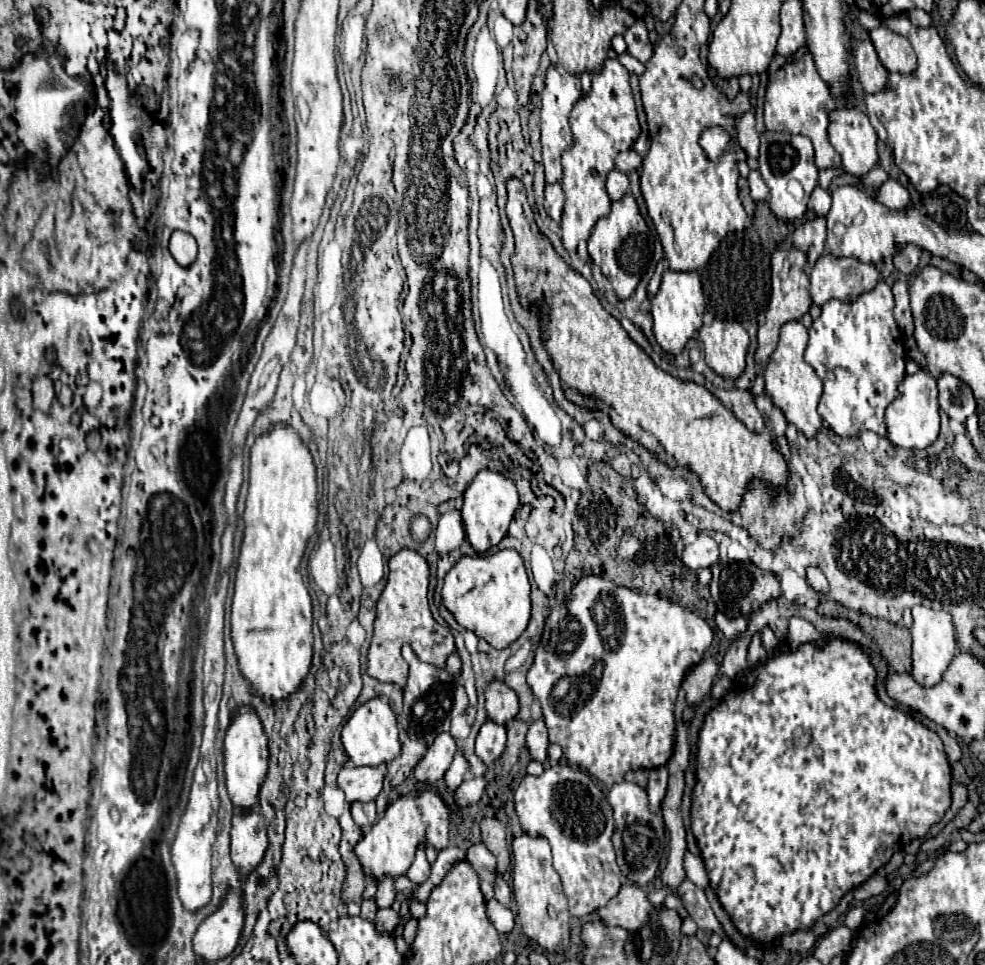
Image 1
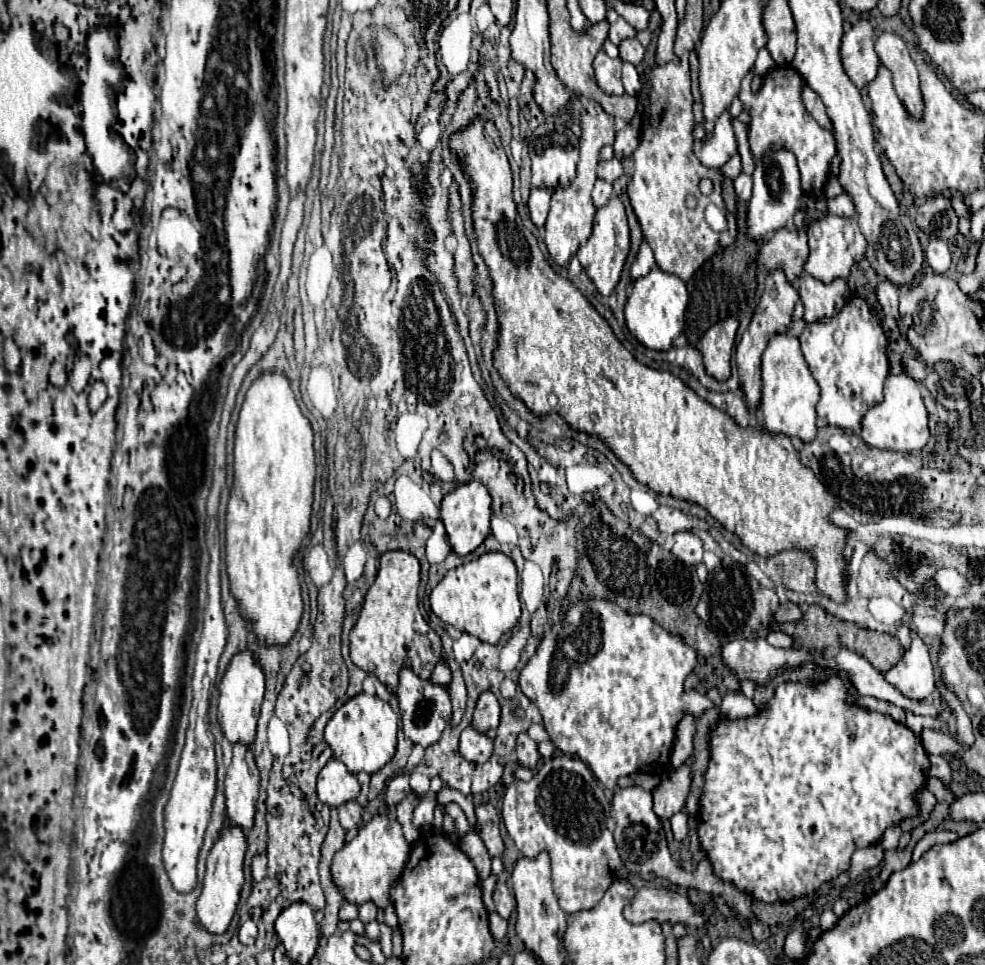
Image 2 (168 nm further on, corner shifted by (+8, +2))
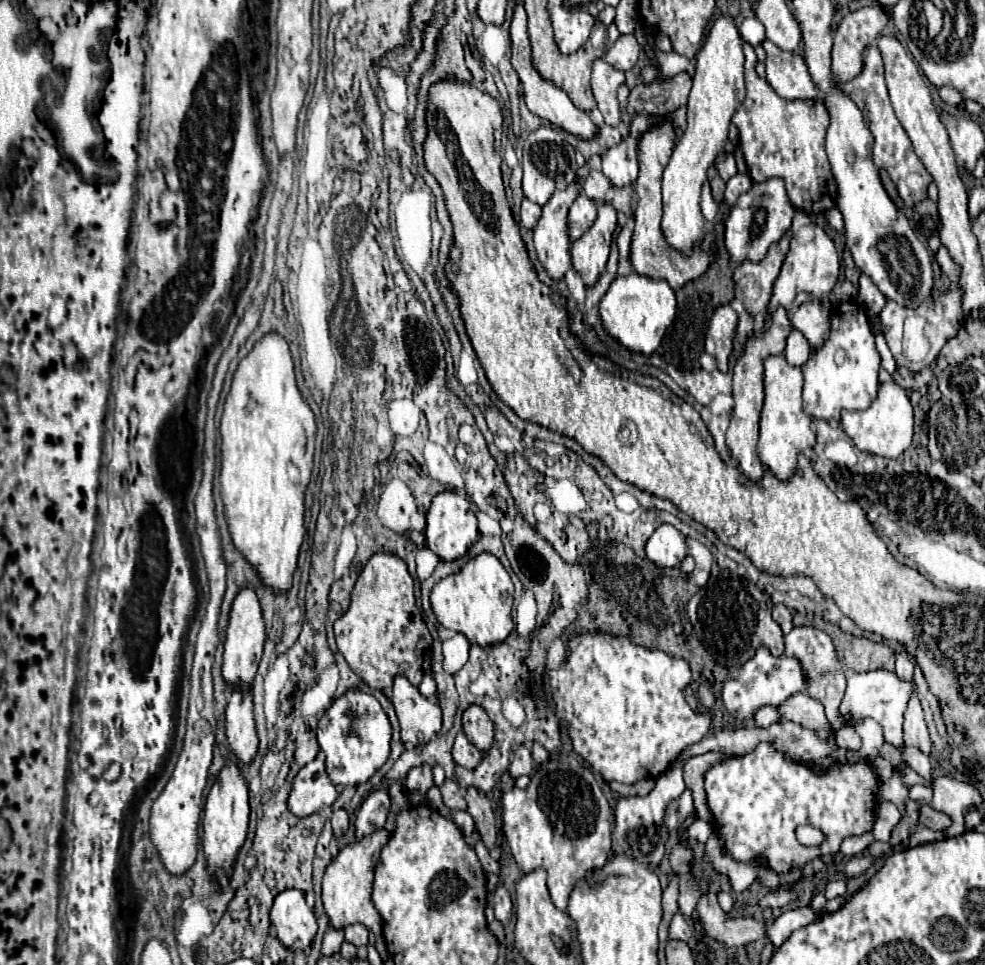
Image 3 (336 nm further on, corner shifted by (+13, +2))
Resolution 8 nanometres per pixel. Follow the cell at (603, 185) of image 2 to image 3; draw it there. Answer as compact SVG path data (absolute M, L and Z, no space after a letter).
M580 195L574 205L570 207L570 215L568 215L568 233L570 239L578 239L596 219L598 213L598 203L594 199L590 199L588 195Z

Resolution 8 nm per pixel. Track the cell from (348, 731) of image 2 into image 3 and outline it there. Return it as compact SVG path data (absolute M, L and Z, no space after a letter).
M358 689L346 691L318 721L318 745L326 755L326 771L334 785L360 785L366 783L390 755L392 725L382 705L374 695Z

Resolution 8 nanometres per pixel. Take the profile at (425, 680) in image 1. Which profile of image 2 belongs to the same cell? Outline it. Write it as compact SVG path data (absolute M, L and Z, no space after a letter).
M403 667L401 673L399 673L397 699L399 699L399 707L401 707L403 733L411 741L415 741L423 747L429 747L431 743L437 743L439 735L447 727L447 721L451 719L449 717L451 715L451 701L449 701L447 689L441 687L441 685L433 685L431 681L423 681L409 667Z

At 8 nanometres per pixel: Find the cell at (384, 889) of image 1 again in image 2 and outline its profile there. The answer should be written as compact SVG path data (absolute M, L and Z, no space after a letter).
M365 903L365 905L359 907L359 921L361 921L363 925L371 923L375 917L377 917L377 907L375 907L373 903Z

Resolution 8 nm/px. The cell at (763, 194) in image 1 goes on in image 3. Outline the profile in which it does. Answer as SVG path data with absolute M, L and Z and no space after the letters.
M736 175L726 183L726 193L724 193L724 201L728 205L734 205L738 201L738 197L742 193L746 193L752 187L752 179L748 175Z

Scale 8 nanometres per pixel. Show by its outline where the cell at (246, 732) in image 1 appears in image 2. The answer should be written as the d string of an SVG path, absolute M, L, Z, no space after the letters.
M239 651L231 659L219 683L219 723L225 737L231 743L243 743L243 745L253 743L257 719L259 719L259 707L263 701L263 691L265 691L265 673L257 657L253 655L253 651Z

